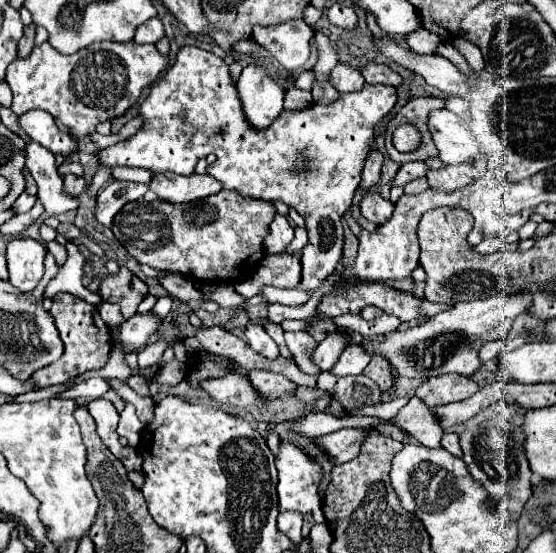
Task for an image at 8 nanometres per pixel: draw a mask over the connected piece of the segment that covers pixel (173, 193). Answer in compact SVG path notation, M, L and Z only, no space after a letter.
M159 173L153 177L151 191L157 193L159 199L169 203L189 203L197 199L205 199L223 189L223 185L211 175L175 175L175 173Z

